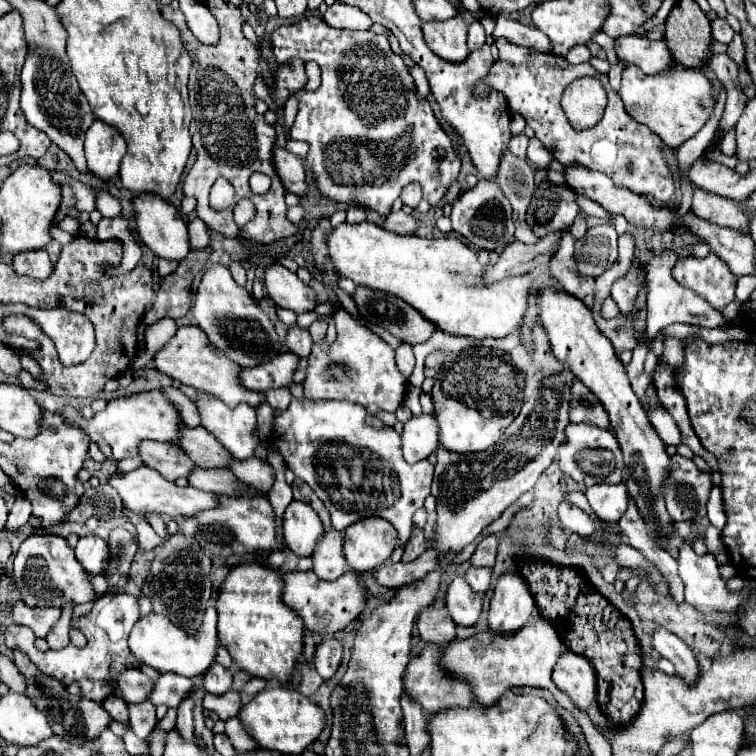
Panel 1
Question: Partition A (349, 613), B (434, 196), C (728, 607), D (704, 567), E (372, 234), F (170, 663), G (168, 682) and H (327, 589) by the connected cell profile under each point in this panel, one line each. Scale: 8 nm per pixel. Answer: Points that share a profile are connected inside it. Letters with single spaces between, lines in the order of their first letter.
A H
B
C D
E
F
G

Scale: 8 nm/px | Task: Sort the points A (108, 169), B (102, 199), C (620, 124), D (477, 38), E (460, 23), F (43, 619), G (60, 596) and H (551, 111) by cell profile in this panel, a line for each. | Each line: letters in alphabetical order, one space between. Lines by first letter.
A
B
C H
D
E
F
G

